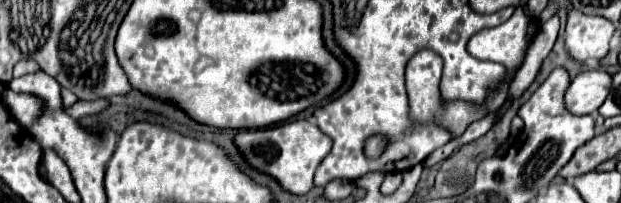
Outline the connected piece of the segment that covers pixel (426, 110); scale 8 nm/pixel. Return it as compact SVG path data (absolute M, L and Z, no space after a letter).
M422 49L420 53L416 53L416 55L410 59L410 63L408 63L408 67L406 67L406 89L410 105L409 119L413 123L434 122L438 126L450 129L454 137L460 137L460 133L462 133L472 121L484 117L486 113L494 111L496 107L500 107L500 105L506 101L506 91L508 91L508 85L510 85L510 83L504 83L502 89L500 89L500 93L492 95L492 97L488 99L488 107L484 109L484 107L474 107L474 105L470 107L468 103L454 103L454 101L452 101L452 103L444 103L444 101L440 99L438 83L440 83L440 55L436 55L436 53L430 51L430 49Z

